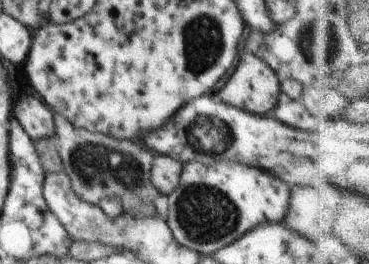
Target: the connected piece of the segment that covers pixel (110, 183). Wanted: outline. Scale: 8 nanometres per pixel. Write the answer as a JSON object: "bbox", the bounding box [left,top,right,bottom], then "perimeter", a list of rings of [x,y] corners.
{"bbox":[54,113,161,217],"perimeter":[[[54,113],[54,125],[63,168],[70,178],[69,185],[79,198],[94,205],[105,196],[120,198],[125,214],[136,217],[148,217],[157,213],[154,202],[161,194],[151,184],[150,179],[154,157],[141,141],[119,140],[101,133],[89,132],[71,124],[59,113]]]}

